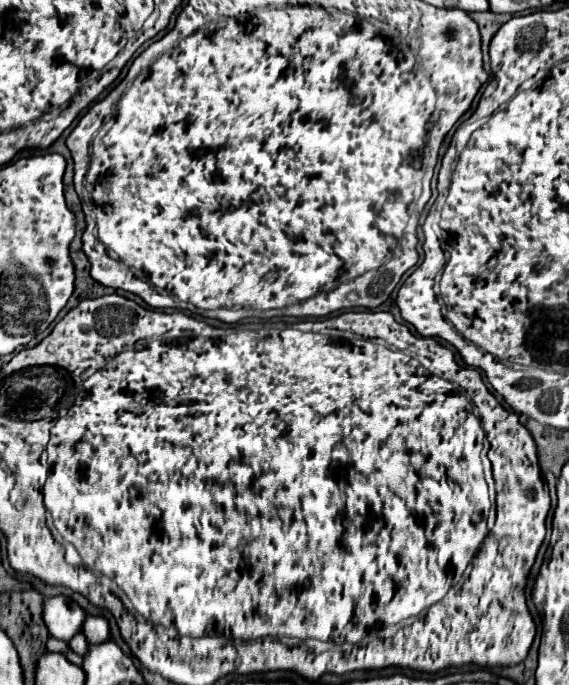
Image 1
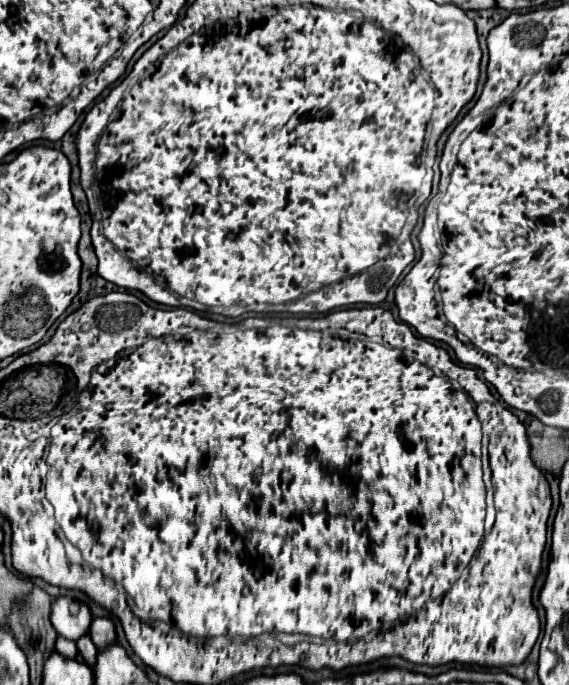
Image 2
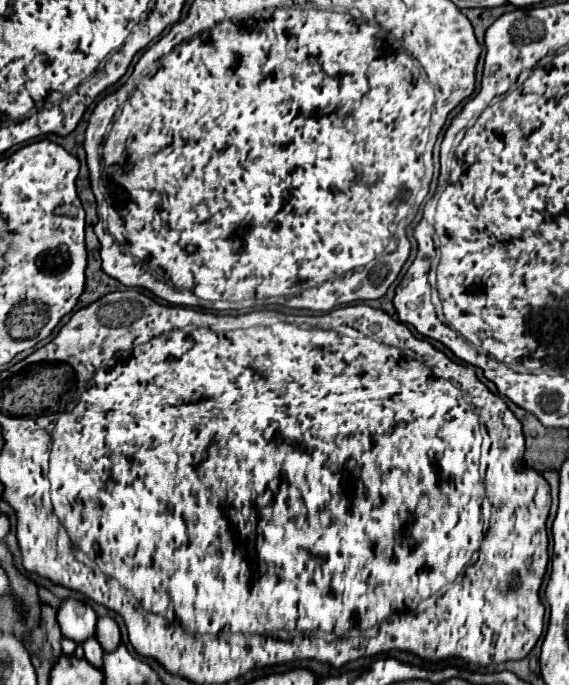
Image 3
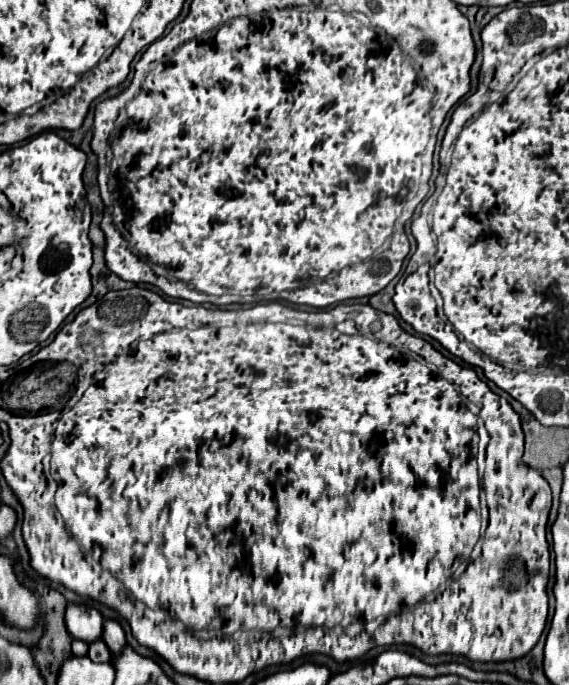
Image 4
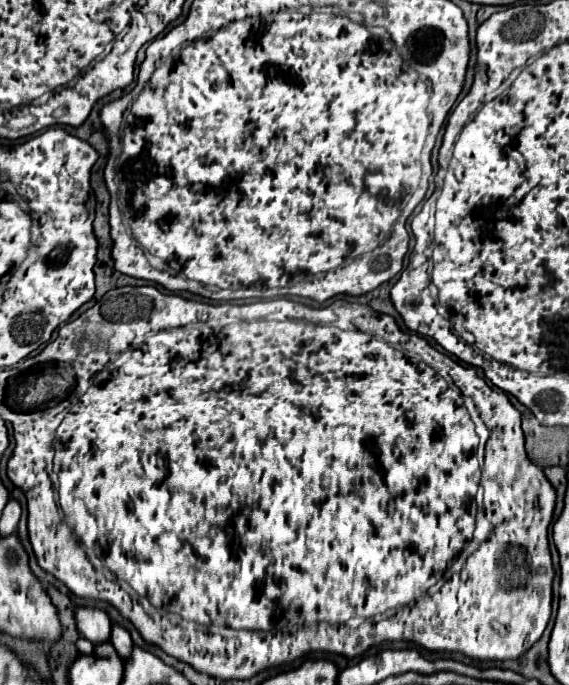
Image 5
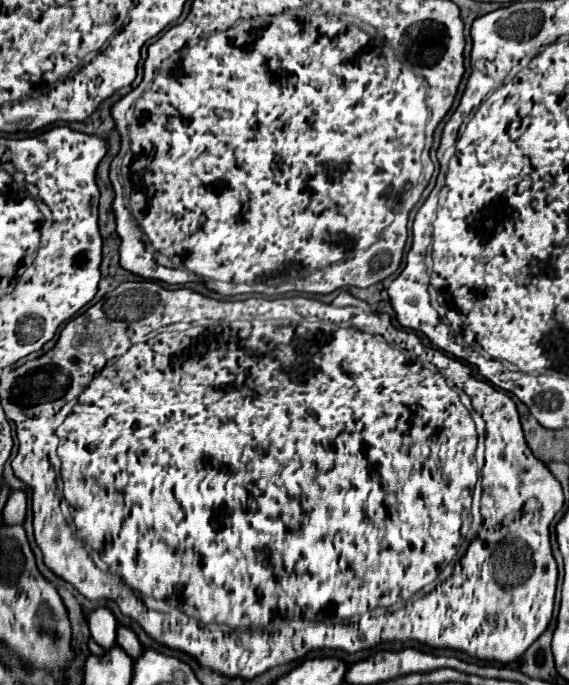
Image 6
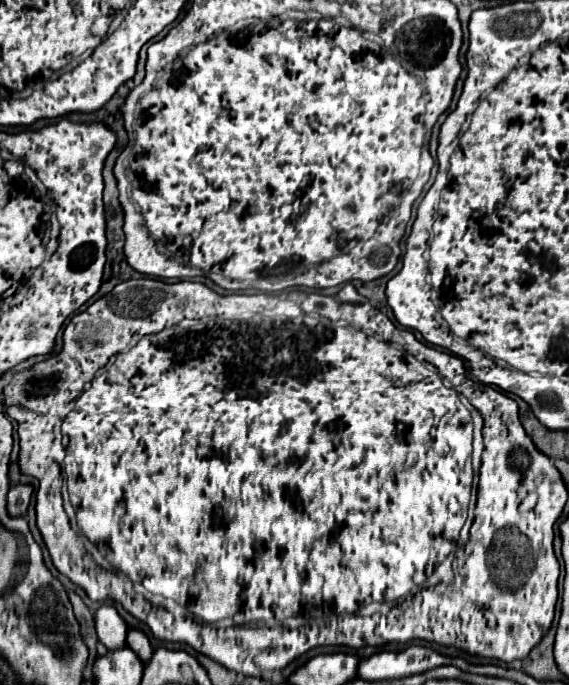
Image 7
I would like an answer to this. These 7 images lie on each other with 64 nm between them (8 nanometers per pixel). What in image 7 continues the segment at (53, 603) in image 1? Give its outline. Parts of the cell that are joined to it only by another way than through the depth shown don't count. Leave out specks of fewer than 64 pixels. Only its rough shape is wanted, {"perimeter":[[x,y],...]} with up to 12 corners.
{"perimeter":[[114,606],[94,614],[96,636],[108,650],[126,646],[126,622]]}

